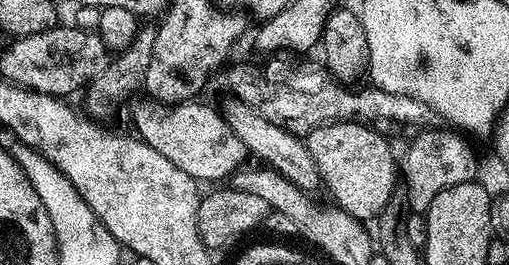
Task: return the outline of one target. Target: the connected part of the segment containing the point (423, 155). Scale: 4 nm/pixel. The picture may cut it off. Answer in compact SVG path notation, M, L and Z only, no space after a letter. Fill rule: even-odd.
M434 129L418 130L416 132L418 135L410 141L409 148L405 151L405 160L402 158L399 163L400 174L402 176L405 174L403 190L407 200L407 207L408 210L413 213L424 213L428 211L431 201L435 201L435 197L439 197L439 193L443 193L443 189L451 189L455 185L472 183L478 178L477 159L473 156L472 149L469 148L468 141L470 142L470 140L466 138L464 134L458 133L453 129L445 129L449 131L433 130Z

